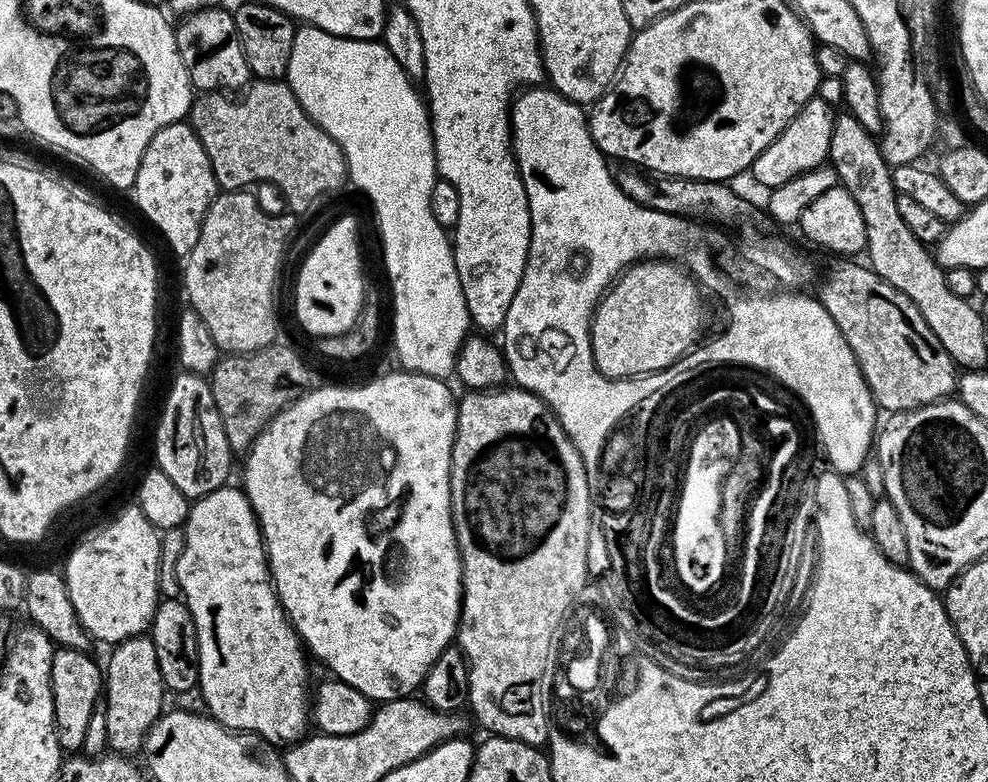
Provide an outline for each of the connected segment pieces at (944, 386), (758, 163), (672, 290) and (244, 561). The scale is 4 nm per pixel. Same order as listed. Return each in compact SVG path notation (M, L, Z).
M860 262L836 263L840 264L834 265L820 284L818 299L855 354L877 409L885 408L888 414L909 412L949 399L958 388L958 366L934 338L934 330L926 326L918 306L871 267L856 264Z
M814 95L798 114L794 114L791 122L784 127L782 134L754 158L750 169L750 176L753 176L764 190L771 190L806 174L810 170L821 167L827 161L828 151L830 150L830 134L834 134L834 115L833 105L827 104L821 96Z
M662 258L640 261L625 269L605 292L591 330L592 353L603 376L629 379L660 372L677 363L693 344L702 324L699 287L673 264Z
M225 486L200 497L191 505L183 524L184 549L182 558L178 558L178 582L198 634L199 686L207 715L223 728L237 734L257 732L272 744L291 746L310 728L309 657L299 634L288 621L280 599L276 597L260 523L248 497L239 487L232 487Z

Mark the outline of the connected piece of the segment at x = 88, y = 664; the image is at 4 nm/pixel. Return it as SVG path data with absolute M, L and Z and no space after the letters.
M57 647L50 662L50 682L54 694L54 722L61 749L65 753L76 754L81 751L85 741L86 728L90 716L102 700L105 677L101 665L96 665L82 648Z

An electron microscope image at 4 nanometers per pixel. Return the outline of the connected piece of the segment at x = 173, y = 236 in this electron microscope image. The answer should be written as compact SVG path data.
M191 123L162 126L162 130L150 138L150 146L146 146L146 154L142 154L130 195L136 199L141 214L164 235L173 254L180 258L188 257L194 246L198 246L198 234L206 210L218 195L210 158Z

